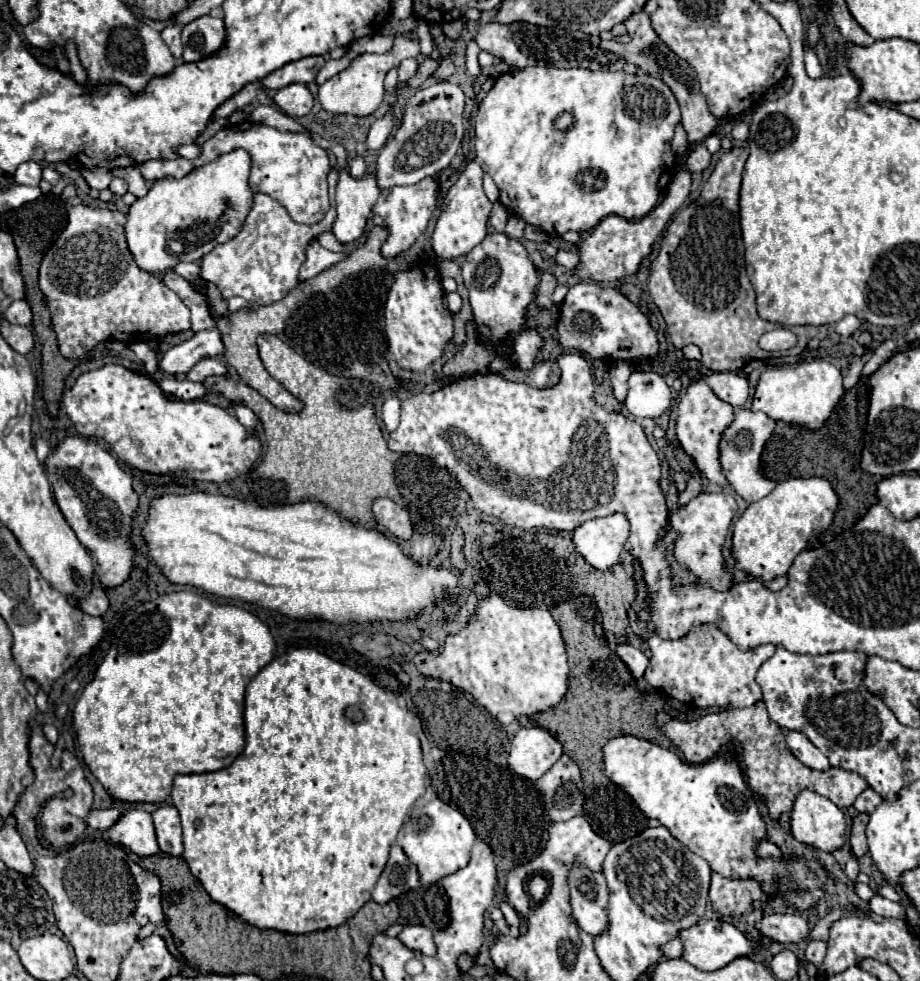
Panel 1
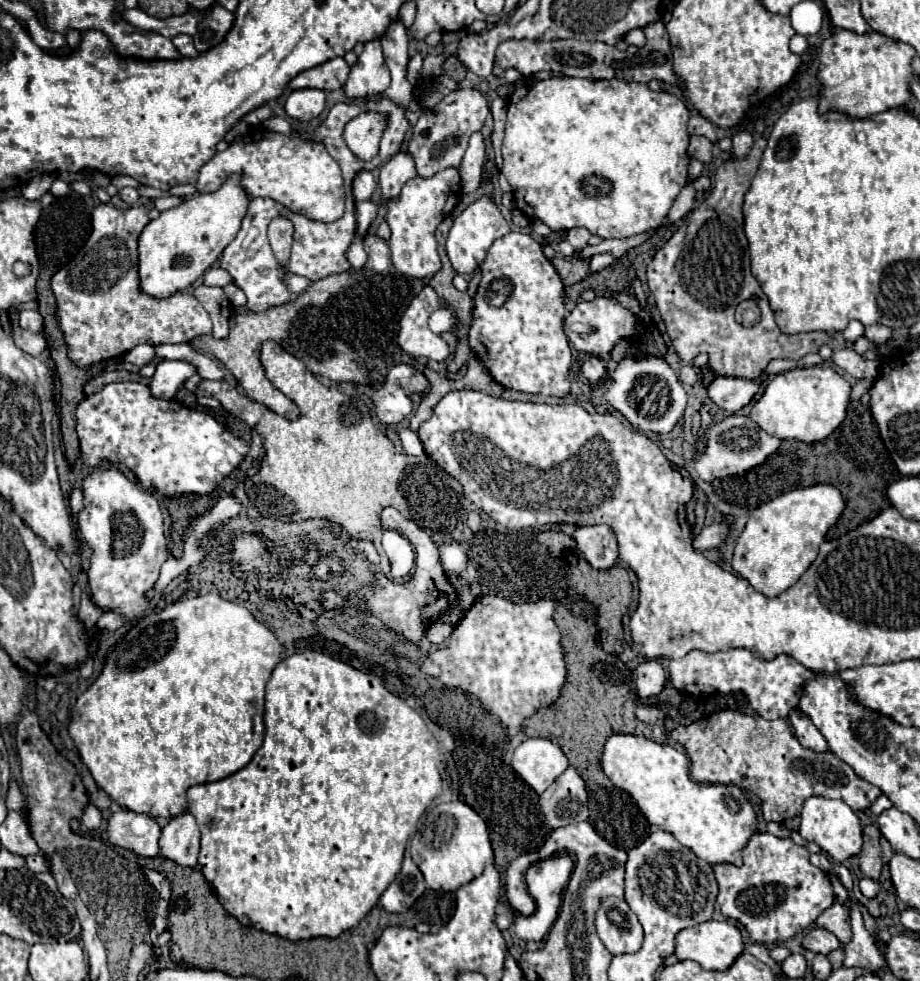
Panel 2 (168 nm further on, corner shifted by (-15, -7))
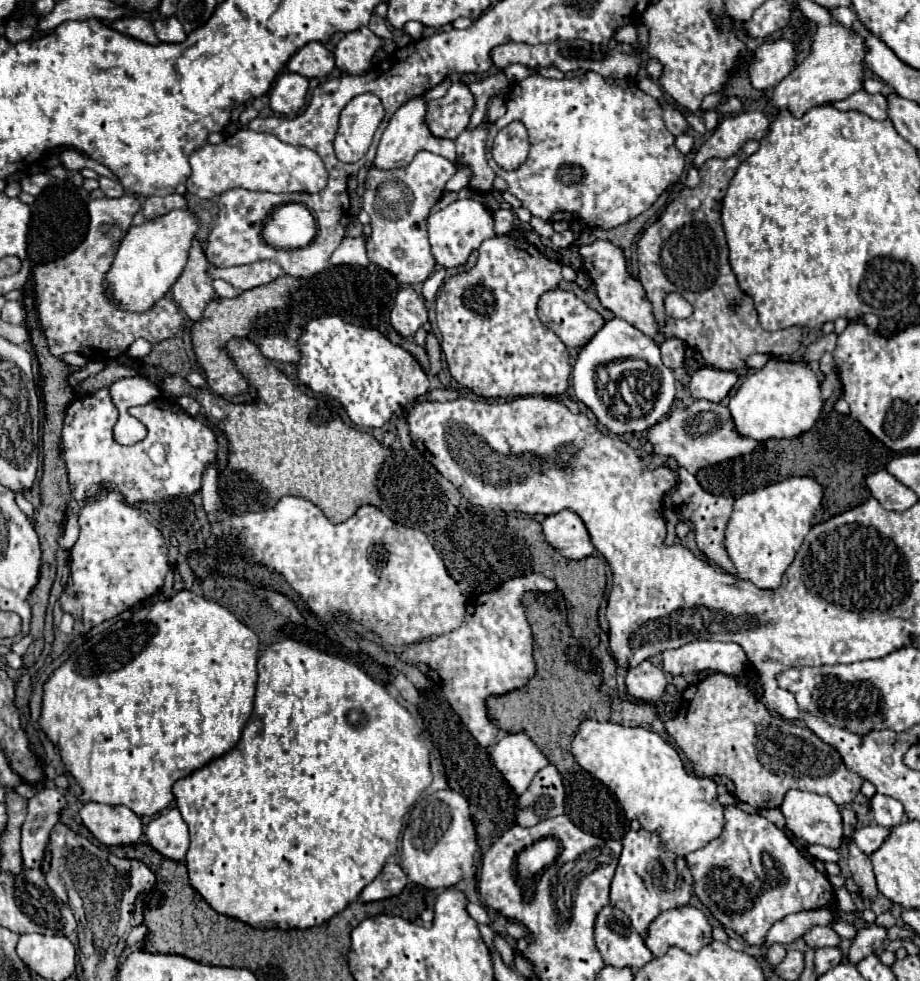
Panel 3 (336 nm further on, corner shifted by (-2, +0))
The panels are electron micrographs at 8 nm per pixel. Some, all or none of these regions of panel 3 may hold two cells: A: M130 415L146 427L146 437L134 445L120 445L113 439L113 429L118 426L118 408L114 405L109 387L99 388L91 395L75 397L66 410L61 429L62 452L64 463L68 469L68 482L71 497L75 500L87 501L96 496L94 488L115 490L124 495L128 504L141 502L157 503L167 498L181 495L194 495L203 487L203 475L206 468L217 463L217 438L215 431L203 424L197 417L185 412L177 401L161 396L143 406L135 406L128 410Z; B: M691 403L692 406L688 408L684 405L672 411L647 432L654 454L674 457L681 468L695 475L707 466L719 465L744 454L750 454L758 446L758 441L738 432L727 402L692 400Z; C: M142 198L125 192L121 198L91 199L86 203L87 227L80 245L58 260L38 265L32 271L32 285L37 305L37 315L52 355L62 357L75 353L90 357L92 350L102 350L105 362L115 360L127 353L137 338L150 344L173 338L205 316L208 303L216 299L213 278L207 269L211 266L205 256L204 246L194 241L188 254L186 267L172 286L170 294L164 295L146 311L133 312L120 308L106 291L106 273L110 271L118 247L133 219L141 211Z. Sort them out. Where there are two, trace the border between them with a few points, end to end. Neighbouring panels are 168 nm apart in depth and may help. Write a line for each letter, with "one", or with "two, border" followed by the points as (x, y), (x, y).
A: one
B: one
C: two, border (169, 295), (179, 308), (188, 322)

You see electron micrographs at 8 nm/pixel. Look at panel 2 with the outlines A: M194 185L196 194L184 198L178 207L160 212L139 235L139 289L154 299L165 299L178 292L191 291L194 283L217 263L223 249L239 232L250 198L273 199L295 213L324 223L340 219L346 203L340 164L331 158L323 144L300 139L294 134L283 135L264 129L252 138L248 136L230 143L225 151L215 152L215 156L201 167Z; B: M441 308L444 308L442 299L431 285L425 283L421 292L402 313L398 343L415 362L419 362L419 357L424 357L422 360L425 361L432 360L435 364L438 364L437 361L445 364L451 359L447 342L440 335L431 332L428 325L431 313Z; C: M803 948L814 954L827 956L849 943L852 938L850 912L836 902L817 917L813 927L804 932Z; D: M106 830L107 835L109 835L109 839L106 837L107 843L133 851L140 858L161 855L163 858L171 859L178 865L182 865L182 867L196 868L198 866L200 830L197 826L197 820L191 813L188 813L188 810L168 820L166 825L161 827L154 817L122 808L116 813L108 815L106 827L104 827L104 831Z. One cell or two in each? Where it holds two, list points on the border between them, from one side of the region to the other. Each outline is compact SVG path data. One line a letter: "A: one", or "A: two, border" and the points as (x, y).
A: two, border (197, 192), (204, 193), (216, 190), (234, 174), (239, 177), (240, 186), (249, 198)
B: one
C: two, border (813, 926), (828, 930), (843, 946)
D: two, border (162, 827), (158, 839), (160, 854)

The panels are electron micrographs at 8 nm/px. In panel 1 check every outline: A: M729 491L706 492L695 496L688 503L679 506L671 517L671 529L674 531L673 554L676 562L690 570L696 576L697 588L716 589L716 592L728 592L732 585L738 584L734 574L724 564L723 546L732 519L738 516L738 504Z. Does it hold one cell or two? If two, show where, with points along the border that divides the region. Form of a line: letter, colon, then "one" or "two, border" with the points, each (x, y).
A: one

